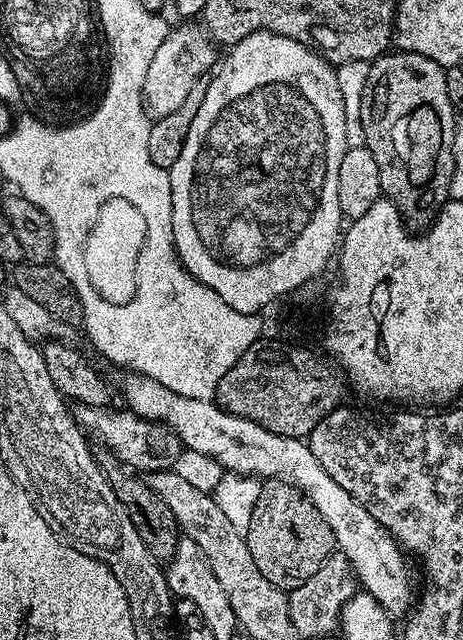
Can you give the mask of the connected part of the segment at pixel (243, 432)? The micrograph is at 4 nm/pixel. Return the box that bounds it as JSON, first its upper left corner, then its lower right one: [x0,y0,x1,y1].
[125,373,416,617]

